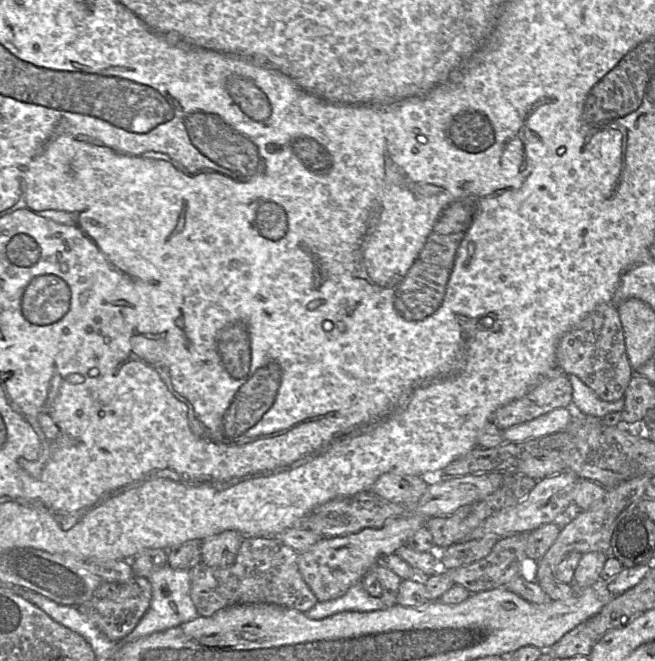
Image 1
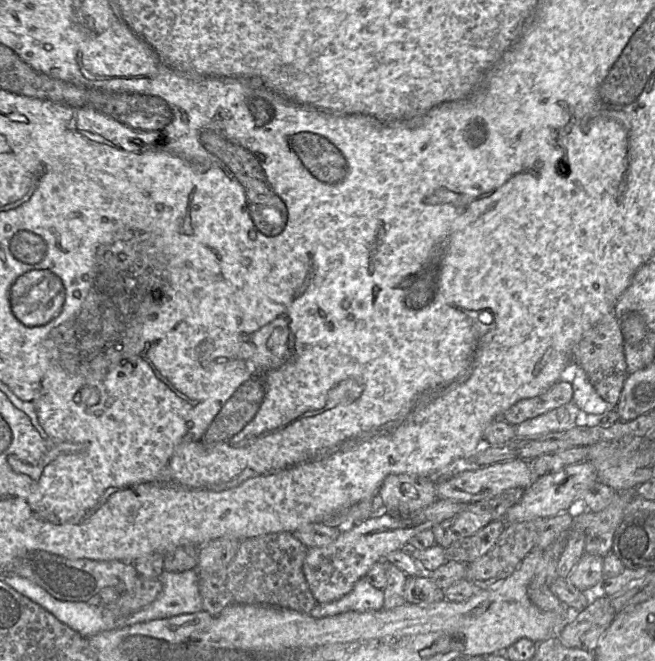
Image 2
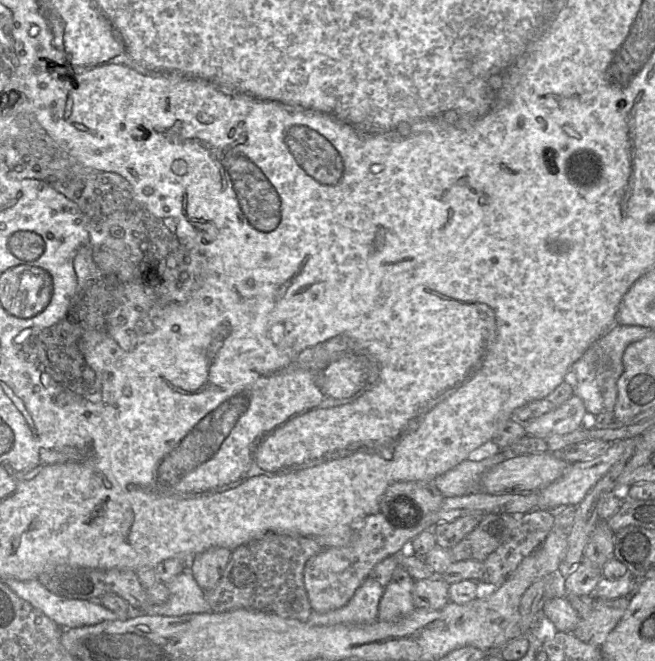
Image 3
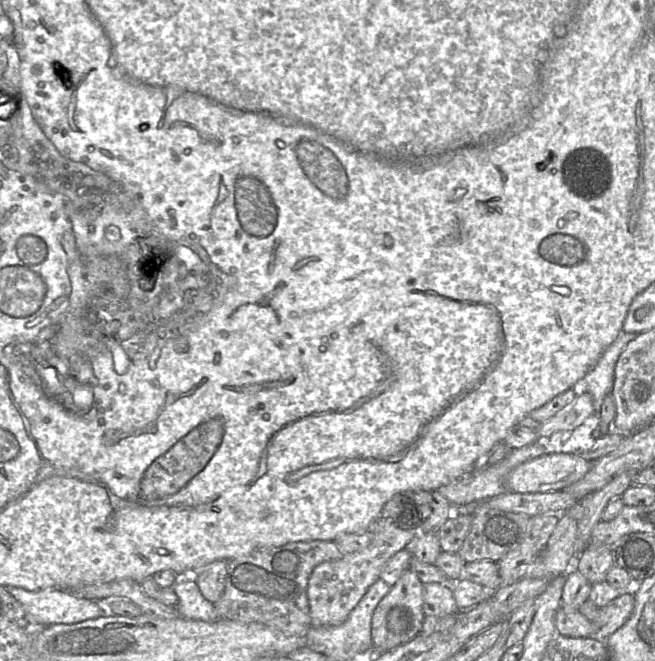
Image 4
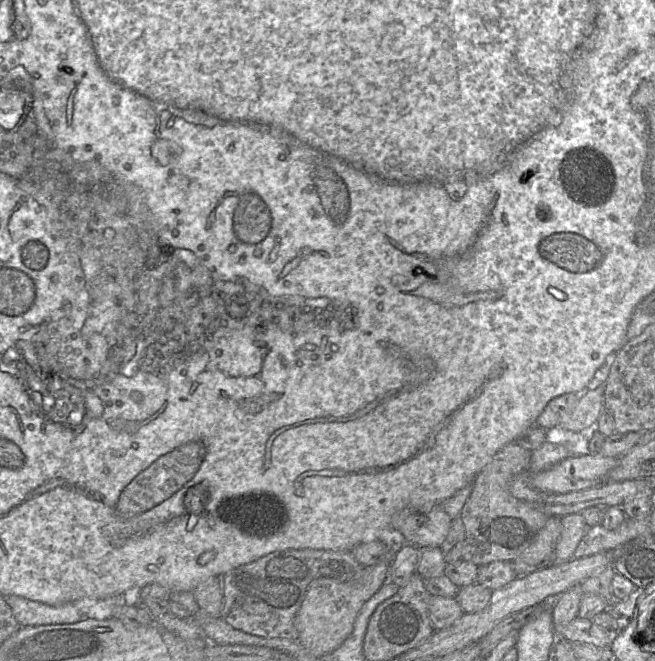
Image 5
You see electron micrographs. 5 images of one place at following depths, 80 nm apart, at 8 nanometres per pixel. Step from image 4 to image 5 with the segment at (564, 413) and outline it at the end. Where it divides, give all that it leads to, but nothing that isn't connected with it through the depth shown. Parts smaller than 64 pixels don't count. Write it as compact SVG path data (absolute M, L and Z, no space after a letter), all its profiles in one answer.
M591 383L589 390L585 389L580 394L575 408L562 417L559 426L567 430L579 431L598 420L601 411L605 408L605 386L606 383L597 387Z

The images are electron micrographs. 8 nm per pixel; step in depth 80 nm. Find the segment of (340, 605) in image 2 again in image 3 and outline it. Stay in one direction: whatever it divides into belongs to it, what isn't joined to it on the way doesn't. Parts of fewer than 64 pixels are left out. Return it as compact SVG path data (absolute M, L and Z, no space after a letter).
M367 578L345 606L326 613L312 610L307 623L316 626L372 624L377 620L379 603L384 591L385 587L374 579Z

